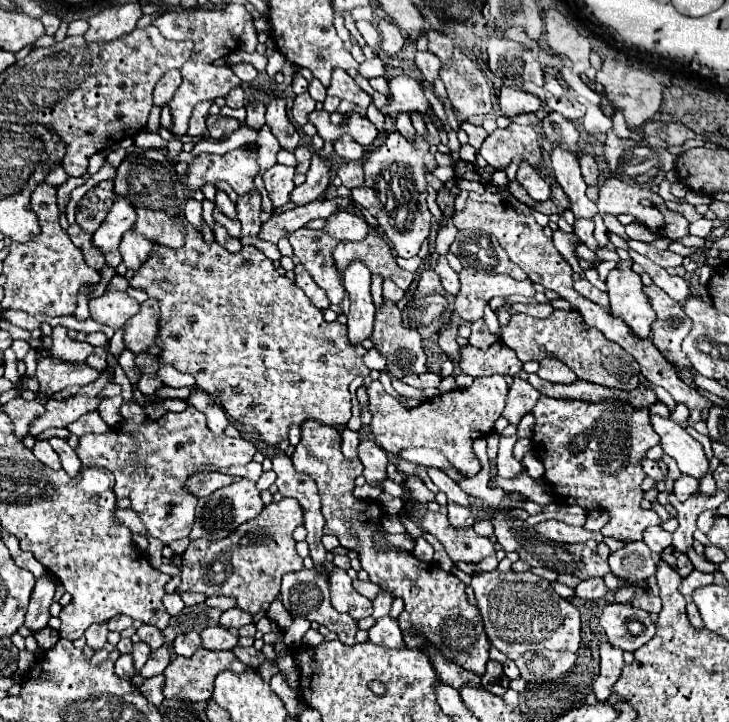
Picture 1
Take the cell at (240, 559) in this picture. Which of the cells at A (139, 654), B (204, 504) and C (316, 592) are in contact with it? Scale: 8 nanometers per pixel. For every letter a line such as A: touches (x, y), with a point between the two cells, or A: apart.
A: apart
B: touches (231, 533)
C: touches (284, 575)

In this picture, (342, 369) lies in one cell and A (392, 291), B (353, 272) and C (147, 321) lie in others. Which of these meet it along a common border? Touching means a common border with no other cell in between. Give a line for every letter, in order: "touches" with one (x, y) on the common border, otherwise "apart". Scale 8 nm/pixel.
A: apart
B: touches (348, 338)
C: touches (158, 318)

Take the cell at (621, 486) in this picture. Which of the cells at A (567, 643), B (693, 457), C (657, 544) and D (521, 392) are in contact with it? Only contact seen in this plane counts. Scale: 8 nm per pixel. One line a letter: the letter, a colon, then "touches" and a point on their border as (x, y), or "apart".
A: apart
B: touches (654, 430)
C: touches (648, 528)
D: touches (535, 404)

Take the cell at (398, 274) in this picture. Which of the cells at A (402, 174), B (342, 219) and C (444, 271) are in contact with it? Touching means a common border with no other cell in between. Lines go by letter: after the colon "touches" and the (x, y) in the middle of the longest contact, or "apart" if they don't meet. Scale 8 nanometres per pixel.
A: touches (386, 241)
B: touches (354, 240)
C: apart

